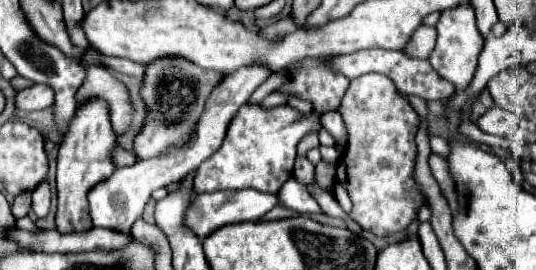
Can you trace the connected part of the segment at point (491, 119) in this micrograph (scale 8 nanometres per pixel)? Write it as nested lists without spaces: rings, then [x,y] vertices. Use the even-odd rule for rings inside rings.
[[[494,106],[492,110],[488,110],[480,120],[478,120],[478,128],[482,132],[488,134],[496,134],[496,136],[510,136],[516,128],[518,128],[518,118],[514,114],[510,114],[504,108]]]

